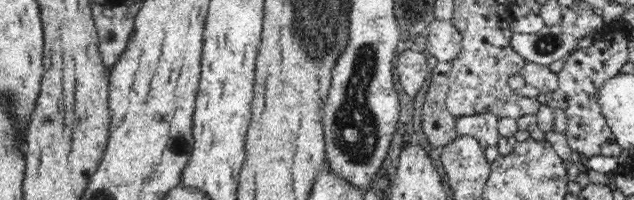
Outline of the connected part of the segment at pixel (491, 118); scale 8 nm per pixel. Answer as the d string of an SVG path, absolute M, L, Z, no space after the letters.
M489 113L457 117L456 133L474 137L483 149L489 145L495 145L500 136L497 129L497 117Z

